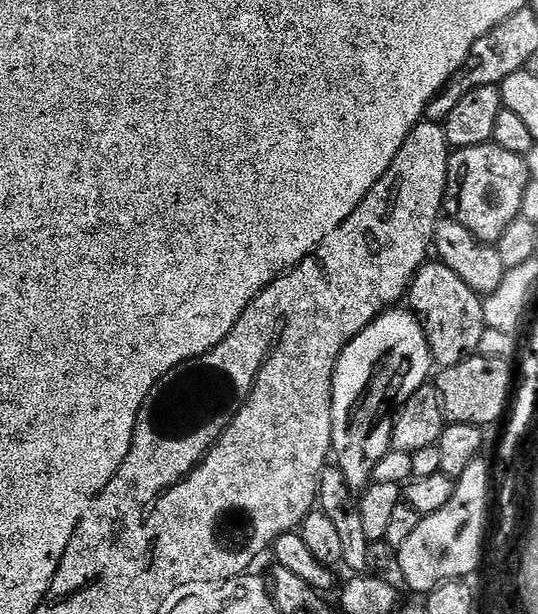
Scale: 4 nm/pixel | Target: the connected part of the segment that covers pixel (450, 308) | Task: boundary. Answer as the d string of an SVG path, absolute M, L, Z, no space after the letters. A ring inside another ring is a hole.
M442 263L432 264L421 265L416 276L412 278L407 304L424 328L433 362L440 369L449 369L466 358L479 354L479 344L486 328L484 302L481 294L466 287L466 283L462 283L462 279L458 279L458 275L450 271L450 267Z

